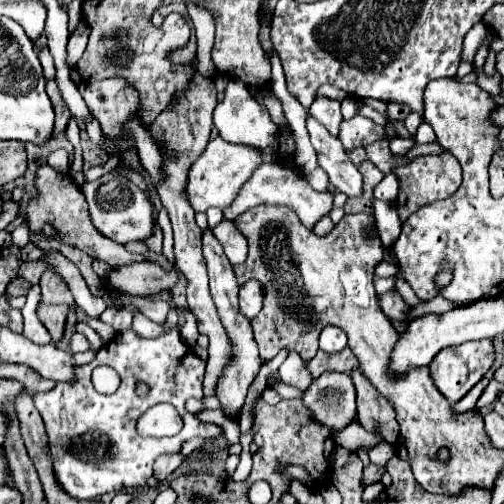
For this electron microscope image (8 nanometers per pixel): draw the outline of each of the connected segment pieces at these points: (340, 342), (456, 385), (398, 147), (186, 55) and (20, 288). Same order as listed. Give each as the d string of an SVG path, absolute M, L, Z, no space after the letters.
M325 326L321 332L321 340L319 340L319 348L335 354L339 350L343 350L347 346L347 336L343 334L343 330L339 330L337 326Z
M481 340L481 342L463 342L459 346L451 346L441 350L433 362L429 364L431 368L431 378L435 382L435 386L439 388L439 392L451 402L457 404L481 378L483 374L491 368L495 356L493 356L493 344L489 340Z
M391 138L389 140L389 148L391 152L396 155L404 155L406 152L415 145L415 141L403 138Z
M191 36L189 44L185 48L173 50L170 54L171 62L193 62L195 58L195 52L197 52L197 42L195 42L195 36Z
M15 278L15 280L11 280L11 284L7 286L7 294L11 294L11 296L25 296L27 294L27 290L31 288L31 284L25 280L25 278Z

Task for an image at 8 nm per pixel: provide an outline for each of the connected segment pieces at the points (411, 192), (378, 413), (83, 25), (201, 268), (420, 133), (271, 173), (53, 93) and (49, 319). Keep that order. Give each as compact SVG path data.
M443 152L437 156L417 156L411 164L397 168L395 176L399 178L399 188L401 188L397 198L397 204L403 206L399 208L401 220L407 220L415 210L419 210L425 204L449 198L461 186L461 166L451 152Z
M351 370L353 384L357 388L357 418L365 430L381 430L391 445L399 440L399 424L391 404L375 390L369 378L359 370Z
M81 21L74 33L69 37L67 44L66 63L68 66L76 64L82 57L88 42L90 28L86 22Z
M195 74L191 80L189 90L183 94L183 98L179 100L179 104L175 104L173 108L165 110L163 114L159 114L159 118L155 120L155 124L151 126L151 136L155 138L155 142L161 148L163 154L163 172L165 176L161 178L159 186L157 186L157 194L163 202L163 206L169 212L171 224L173 224L173 234L175 234L175 268L187 278L187 306L189 310L197 316L199 320L199 332L209 336L209 358L207 358L207 372L205 372L205 380L203 380L203 392L205 398L209 396L217 396L217 382L219 382L219 374L223 372L223 368L227 366L227 362L231 360L231 342L227 338L227 330L223 330L223 322L219 322L219 312L215 310L215 302L211 298L209 292L209 278L207 278L207 266L205 266L205 258L201 252L201 228L195 224L195 212L191 210L191 204L187 202L187 170L191 168L191 164L195 162L195 158L205 150L207 142L209 142L209 132L213 128L213 108L217 104L217 90L215 86L211 86L211 78L203 78L201 74Z
M423 118L421 126L417 130L417 144L427 144L427 142L433 142L433 140L435 140L435 132L431 130L431 124L425 122L425 118Z
M271 162L271 164L263 164L259 166L253 176L249 178L249 182L241 188L237 200L227 208L223 210L225 218L227 220L233 220L237 218L239 214L243 214L245 210L253 208L253 206L259 206L259 204L273 204L273 206L287 206L291 210L295 210L295 214L299 216L299 220L303 222L303 226L307 226L309 230L313 228L313 224L325 216L329 210L331 210L331 202L333 202L333 194L331 192L317 192L309 186L307 178L303 172L299 170L291 170L291 168L285 168L281 166L279 162Z
M47 82L47 94L49 94L49 98L53 102L53 108L55 108L55 130L53 130L53 136L57 136L57 134L61 134L65 130L71 114L69 114L69 108L65 106L65 102L61 100L61 94L59 94L55 82Z
M41 304L41 308L37 310L39 320L45 324L53 340L59 340L63 336L67 312L69 312L69 306L49 306L49 304Z

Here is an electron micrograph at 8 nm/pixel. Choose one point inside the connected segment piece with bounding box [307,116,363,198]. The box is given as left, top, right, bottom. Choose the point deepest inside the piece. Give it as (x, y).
(343, 174)

